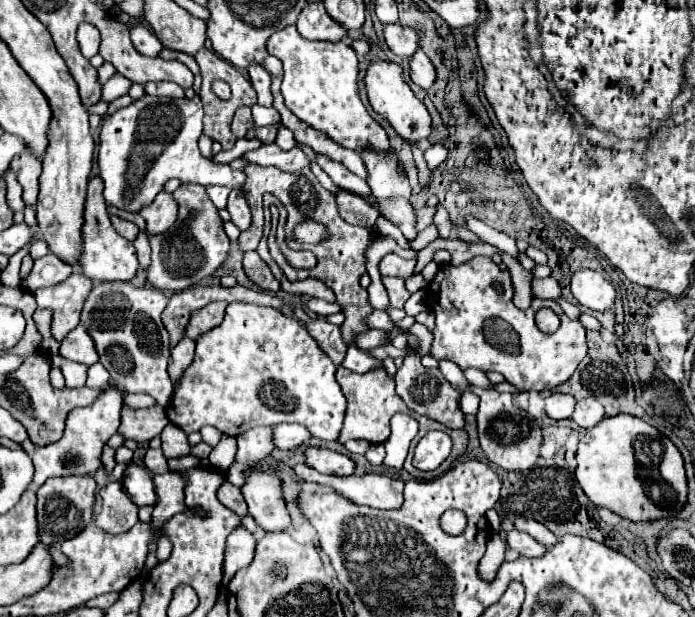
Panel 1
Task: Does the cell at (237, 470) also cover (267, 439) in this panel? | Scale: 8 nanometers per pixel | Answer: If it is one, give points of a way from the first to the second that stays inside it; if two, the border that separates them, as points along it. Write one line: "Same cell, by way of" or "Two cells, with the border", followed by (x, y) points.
Same cell, by way of (253, 455)

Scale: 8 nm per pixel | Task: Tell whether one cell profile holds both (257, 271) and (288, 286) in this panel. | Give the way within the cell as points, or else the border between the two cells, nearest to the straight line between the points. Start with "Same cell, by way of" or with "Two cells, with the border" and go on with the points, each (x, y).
Two cells, with the border (256, 250), (258, 252), (258, 255), (266, 262), (266, 265), (270, 268), (272, 275), (274, 275), (274, 277), (280, 282), (281, 290)

